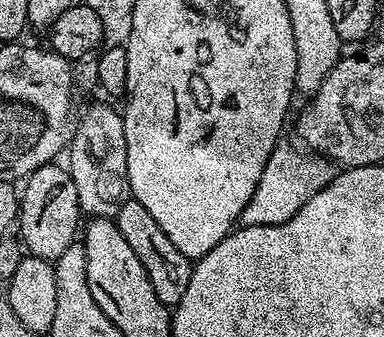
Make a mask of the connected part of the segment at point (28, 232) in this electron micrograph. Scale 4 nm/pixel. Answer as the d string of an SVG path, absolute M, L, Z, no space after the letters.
M57 162L45 163L38 167L25 180L20 191L20 210L17 226L22 227L21 242L31 255L51 261L58 259L68 245L79 238L80 223L83 218L82 206L76 197L76 181L72 181L69 170L65 166L58 167Z

